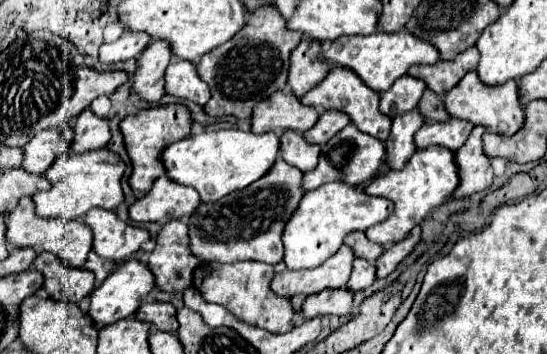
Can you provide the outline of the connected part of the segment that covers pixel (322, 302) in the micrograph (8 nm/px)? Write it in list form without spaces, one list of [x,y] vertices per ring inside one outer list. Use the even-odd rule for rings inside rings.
[[[327,290],[327,294],[315,294],[315,298],[305,298],[301,314],[311,320],[317,316],[345,316],[353,304],[353,294],[349,290]]]

